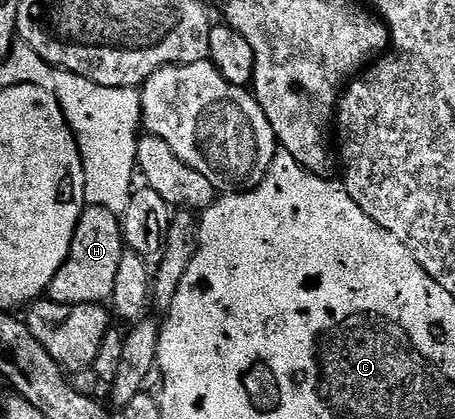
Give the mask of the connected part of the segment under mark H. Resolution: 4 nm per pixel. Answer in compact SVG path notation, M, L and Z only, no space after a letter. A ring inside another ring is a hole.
M86 206L73 237L73 245L65 265L53 277L49 288L52 303L65 303L72 307L82 303L110 300L114 293L118 265L125 250L120 216L109 209ZM105 299L105 300L103 300Z

